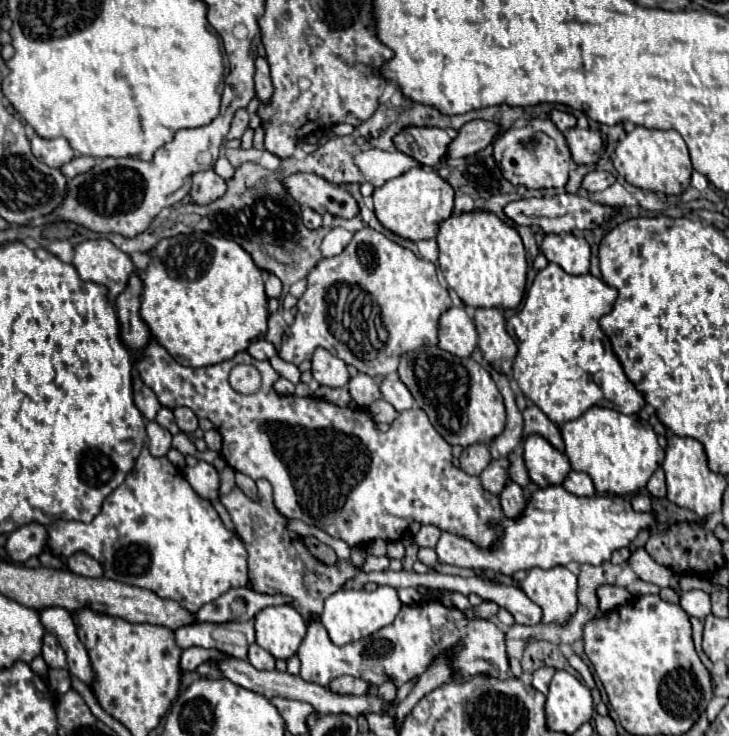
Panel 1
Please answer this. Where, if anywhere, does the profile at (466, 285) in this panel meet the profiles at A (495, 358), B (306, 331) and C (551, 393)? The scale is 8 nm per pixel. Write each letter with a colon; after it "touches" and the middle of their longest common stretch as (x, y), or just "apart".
A: touches (490, 307)
B: touches (442, 279)
C: touches (523, 299)

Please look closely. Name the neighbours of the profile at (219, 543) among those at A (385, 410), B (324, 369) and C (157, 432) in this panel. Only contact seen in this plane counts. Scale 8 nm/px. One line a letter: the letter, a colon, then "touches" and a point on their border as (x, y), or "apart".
A: apart
B: apart
C: touches (152, 454)

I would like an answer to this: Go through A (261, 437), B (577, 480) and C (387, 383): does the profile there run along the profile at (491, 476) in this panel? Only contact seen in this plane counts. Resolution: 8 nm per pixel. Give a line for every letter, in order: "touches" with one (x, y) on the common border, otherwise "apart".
A: touches (484, 488)
B: apart
C: apart

